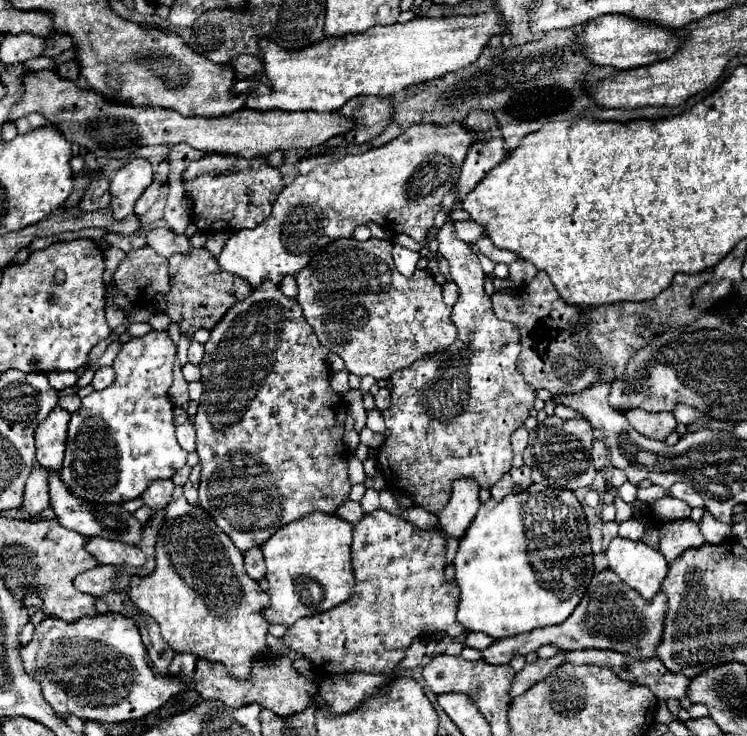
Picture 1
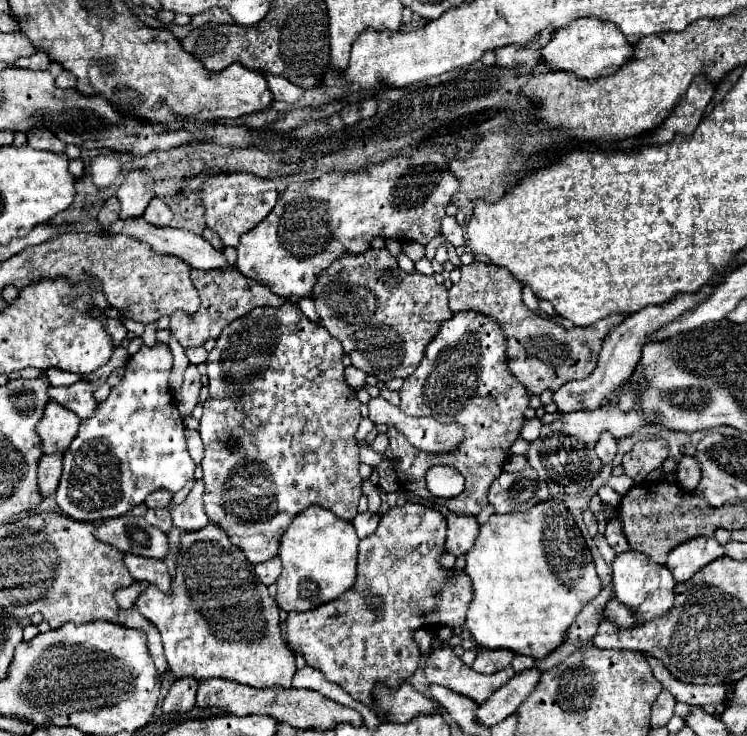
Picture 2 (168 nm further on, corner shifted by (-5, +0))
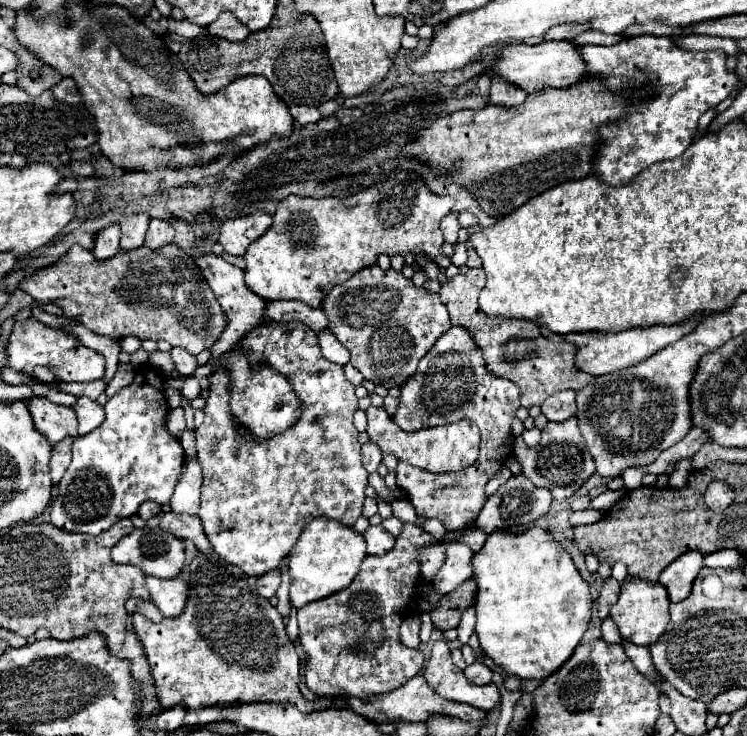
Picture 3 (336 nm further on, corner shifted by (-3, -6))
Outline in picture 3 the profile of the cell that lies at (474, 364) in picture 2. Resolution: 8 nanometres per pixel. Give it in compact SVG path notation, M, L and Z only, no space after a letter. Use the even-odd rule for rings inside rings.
M451 327L443 333L429 353L419 361L413 377L401 385L401 403L393 415L393 421L407 431L421 427L437 427L455 423L463 417L479 423L481 429L481 453L479 459L461 471L431 473L419 467L397 463L397 487L407 501L413 503L417 515L439 519L445 529L457 531L479 515L487 501L485 485L503 467L507 455L511 457L515 437L511 433L511 421L519 409L519 387L493 375L481 355L481 349L473 341L473 335L465 327Z

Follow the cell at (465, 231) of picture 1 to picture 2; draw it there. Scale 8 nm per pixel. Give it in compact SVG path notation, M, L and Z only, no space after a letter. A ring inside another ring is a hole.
M443 217L441 219L441 235L453 245L453 247L459 247L459 245L465 245L465 229L455 221L455 217Z

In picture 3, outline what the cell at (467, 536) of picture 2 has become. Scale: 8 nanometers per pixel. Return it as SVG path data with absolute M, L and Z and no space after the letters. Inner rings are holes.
M453 541L445 547L447 547L445 563L441 565L437 577L433 579L433 587L441 595L451 593L455 587L459 587L465 579L471 577L471 555L473 555L469 545L461 541Z

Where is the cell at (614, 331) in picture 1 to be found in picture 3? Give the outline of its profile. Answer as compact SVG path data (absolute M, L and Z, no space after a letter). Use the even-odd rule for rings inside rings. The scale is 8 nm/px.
M469 269L467 273L459 273L449 283L445 283L439 291L441 301L445 303L451 323L463 325L471 331L475 343L483 349L483 357L497 377L505 377L521 389L521 405L541 405L549 395L563 391L563 389L585 389L587 385L595 383L595 377L579 371L575 367L575 353L577 347L565 341L551 341L549 337L533 337L525 339L525 321L523 319L507 319L507 317L487 317L479 305L477 295L485 285L483 269Z

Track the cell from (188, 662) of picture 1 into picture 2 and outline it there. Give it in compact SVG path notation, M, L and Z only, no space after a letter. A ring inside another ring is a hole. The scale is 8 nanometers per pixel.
M193 677L177 679L171 685L167 697L163 699L163 705L161 705L163 713L165 715L169 715L169 713L185 713L185 711L193 709L197 687L199 687L199 683Z

